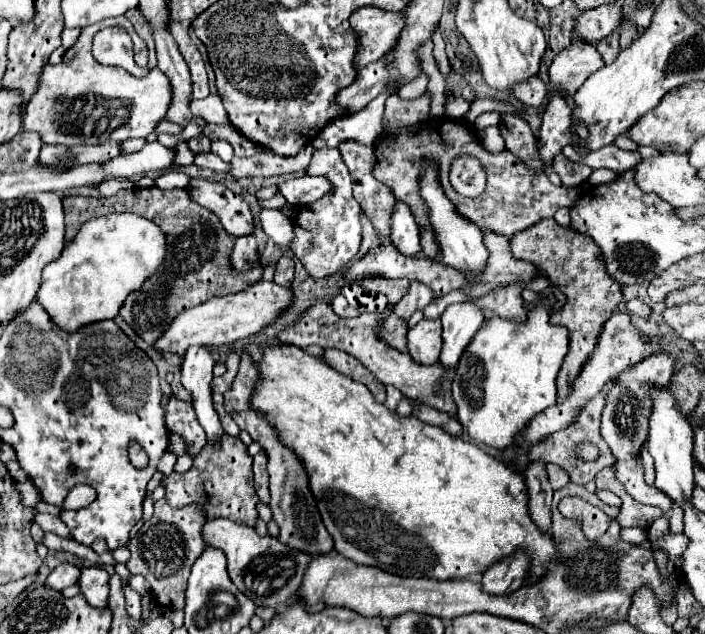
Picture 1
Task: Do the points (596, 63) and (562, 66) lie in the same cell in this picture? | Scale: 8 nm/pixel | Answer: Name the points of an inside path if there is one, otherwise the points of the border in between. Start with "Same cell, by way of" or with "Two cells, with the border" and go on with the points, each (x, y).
Same cell, by way of (579, 68)

